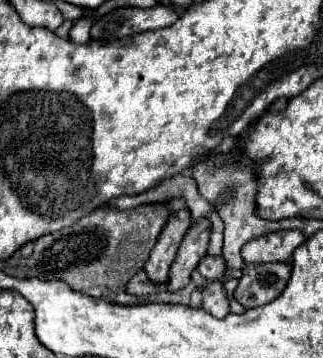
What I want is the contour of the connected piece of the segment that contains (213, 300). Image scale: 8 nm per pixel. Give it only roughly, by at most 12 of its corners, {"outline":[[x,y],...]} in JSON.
{"outline":[[222,283],[202,289],[206,313],[222,319],[230,313]]}

